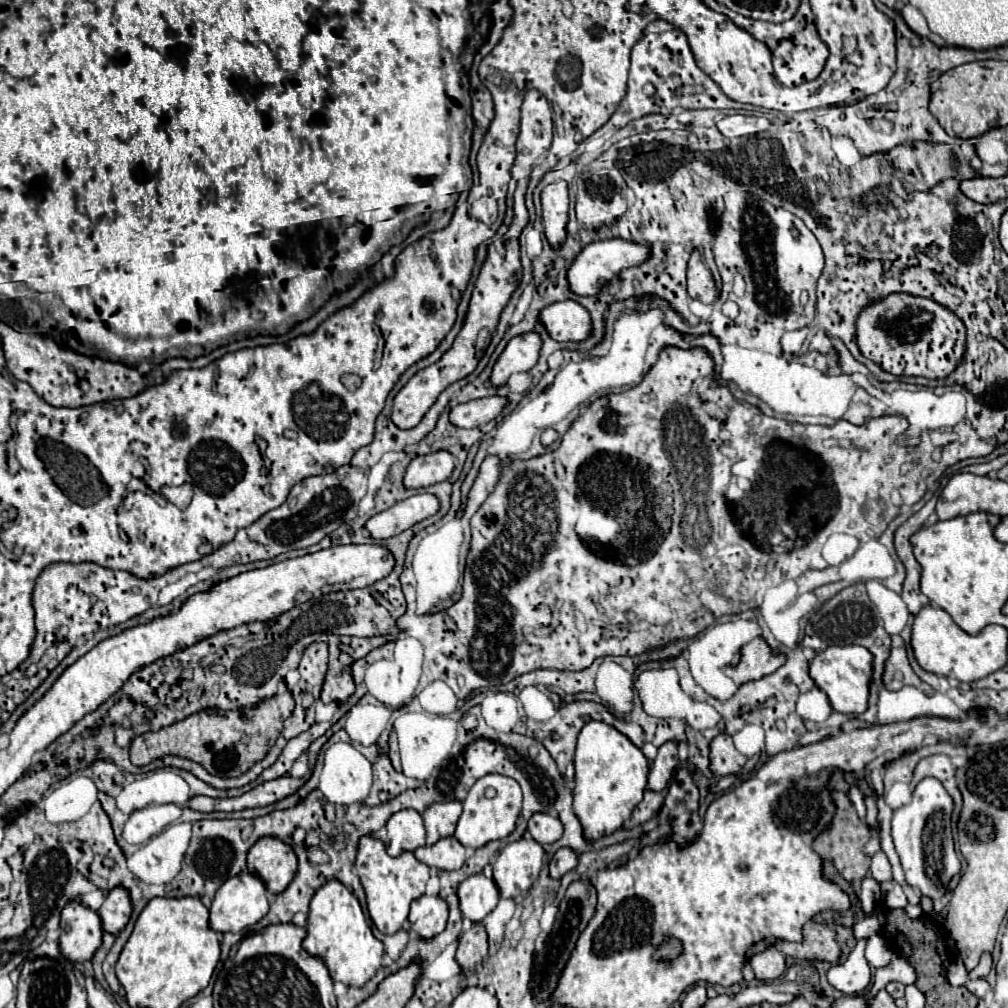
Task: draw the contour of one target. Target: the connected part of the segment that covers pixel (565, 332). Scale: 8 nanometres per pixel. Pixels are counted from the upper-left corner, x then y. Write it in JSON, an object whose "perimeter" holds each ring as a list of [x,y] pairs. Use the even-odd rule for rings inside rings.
{"perimeter":[[[560,301],[542,309],[540,321],[556,341],[584,341],[592,333],[588,309],[576,301]]]}

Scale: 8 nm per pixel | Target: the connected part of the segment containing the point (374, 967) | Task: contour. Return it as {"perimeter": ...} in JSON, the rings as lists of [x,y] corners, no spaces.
{"perimeter":[[[328,881],[314,893],[306,931],[308,935],[302,941],[302,947],[312,957],[320,957],[324,961],[332,981],[340,981],[348,987],[362,987],[380,969],[384,945],[372,935],[354,893],[340,881]]]}

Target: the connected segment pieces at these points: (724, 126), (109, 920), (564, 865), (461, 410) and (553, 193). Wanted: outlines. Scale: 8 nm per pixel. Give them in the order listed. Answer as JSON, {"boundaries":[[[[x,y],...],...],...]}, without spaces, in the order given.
{"boundaries":[[[[728,115],[716,123],[722,135],[726,137],[744,137],[766,131],[770,121],[766,117],[752,117],[752,115]]],[[[122,887],[112,889],[106,895],[106,901],[102,903],[102,907],[98,909],[102,929],[112,935],[118,935],[126,927],[126,923],[130,921],[130,913],[132,913],[130,897],[128,897],[126,889],[122,889]]],[[[558,849],[550,861],[550,875],[554,879],[560,879],[564,873],[572,871],[576,865],[578,865],[578,855],[574,851]]],[[[500,395],[474,399],[474,401],[456,405],[450,411],[450,421],[454,425],[458,425],[458,427],[472,429],[472,427],[478,427],[478,425],[484,425],[484,423],[496,419],[502,413],[506,403],[508,403],[508,399],[500,397]]],[[[564,181],[542,189],[542,221],[550,247],[558,249],[566,239],[568,223],[568,185]]]]}

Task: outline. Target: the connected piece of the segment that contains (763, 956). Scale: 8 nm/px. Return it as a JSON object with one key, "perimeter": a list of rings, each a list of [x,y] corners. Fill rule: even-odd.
{"perimeter":[[[768,947],[766,951],[754,955],[750,959],[750,965],[754,969],[756,979],[776,979],[784,973],[786,965],[784,965],[784,955],[780,951],[776,951],[774,947]]]}

